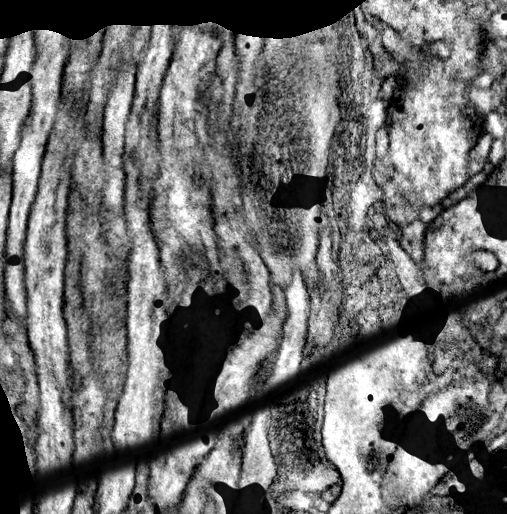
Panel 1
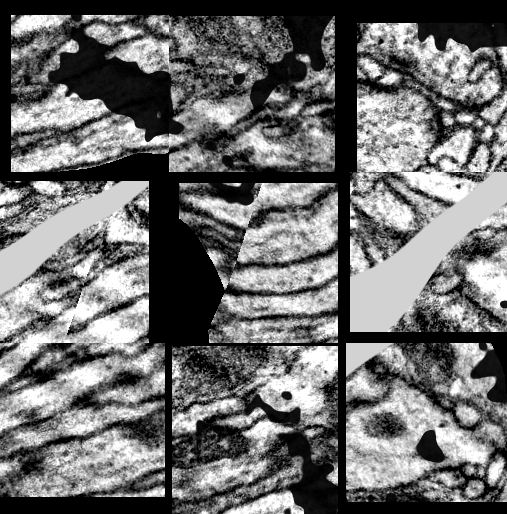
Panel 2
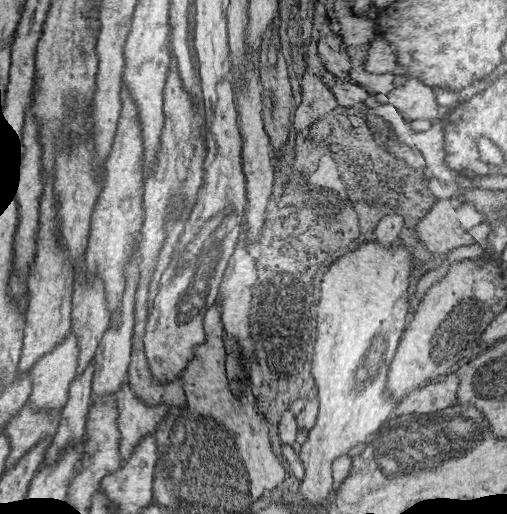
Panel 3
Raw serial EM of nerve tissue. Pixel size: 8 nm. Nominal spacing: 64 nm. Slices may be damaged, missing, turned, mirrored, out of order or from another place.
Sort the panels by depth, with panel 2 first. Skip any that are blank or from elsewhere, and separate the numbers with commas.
2, 3, 1

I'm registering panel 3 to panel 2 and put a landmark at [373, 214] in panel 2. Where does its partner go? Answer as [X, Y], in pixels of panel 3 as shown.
[430, 215]

